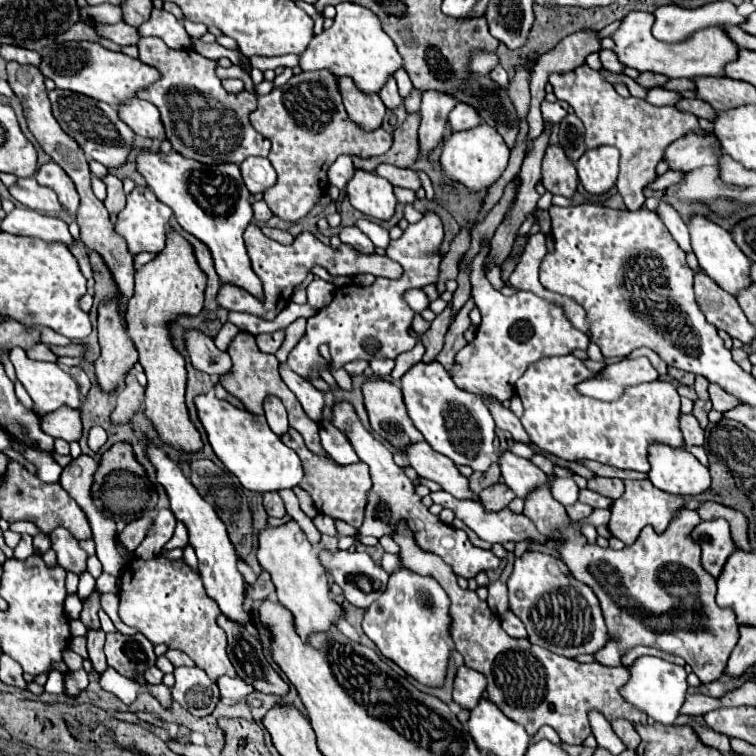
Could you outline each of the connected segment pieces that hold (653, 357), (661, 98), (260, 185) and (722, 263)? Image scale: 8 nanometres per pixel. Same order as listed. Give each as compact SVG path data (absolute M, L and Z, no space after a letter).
M639 348L639 350L635 350L629 358L639 358L639 356L649 358L649 362L653 364L653 368L657 368L661 376L665 376L665 374L667 374L667 364L665 364L665 362L663 362L655 352L653 352L653 350L649 350L649 348Z
M653 88L647 94L647 102L653 106L673 106L679 100L679 94L667 92L665 88Z
M251 156L251 158L243 160L241 174L243 174L243 182L251 194L263 192L265 188L275 184L275 170L267 158L259 158L259 156L253 158Z
M693 216L691 222L689 222L689 232L691 232L693 252L695 252L701 268L705 270L705 274L709 278L713 278L717 282L717 286L721 286L731 296L737 296L741 290L751 286L751 274L749 274L751 262L749 262L749 258L745 258L745 254L733 242L733 238L727 230L723 230L721 226L709 222L703 216Z

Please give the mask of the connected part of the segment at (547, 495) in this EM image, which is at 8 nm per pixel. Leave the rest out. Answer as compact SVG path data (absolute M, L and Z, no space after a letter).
M551 480L535 490L531 490L523 500L525 500L525 510L523 514L527 518L531 518L537 526L537 530L541 530L541 534L545 536L553 536L557 532L559 526L567 524L569 518L565 514L565 508L563 504L559 504L551 492L549 492L549 486L551 486Z

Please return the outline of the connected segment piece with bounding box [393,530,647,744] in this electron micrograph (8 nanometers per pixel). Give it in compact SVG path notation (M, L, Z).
M397 530L393 540L401 546L401 562L415 574L431 576L439 582L439 586L447 592L451 600L451 618L453 618L453 642L457 652L463 656L465 666L481 672L487 678L487 698L513 722L525 726L529 736L535 736L541 726L551 726L561 742L565 744L581 744L589 734L587 712L591 708L599 710L609 722L617 718L625 718L635 724L645 724L645 712L637 710L629 704L619 690L629 680L629 670L623 666L607 668L597 662L579 664L571 658L557 656L541 646L531 644L529 640L509 638L499 618L489 610L487 602L479 600L479 596L471 590L461 590L457 584L457 576L449 570L449 564L441 562L435 554L425 554L405 530Z

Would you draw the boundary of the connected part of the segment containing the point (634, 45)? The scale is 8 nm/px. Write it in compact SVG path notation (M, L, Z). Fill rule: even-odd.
M629 12L619 28L611 34L615 42L613 52L625 68L635 68L637 72L665 74L667 78L697 78L697 76L721 76L727 62L737 58L737 46L719 26L709 26L693 32L683 42L661 42L651 34L653 14L647 12Z

